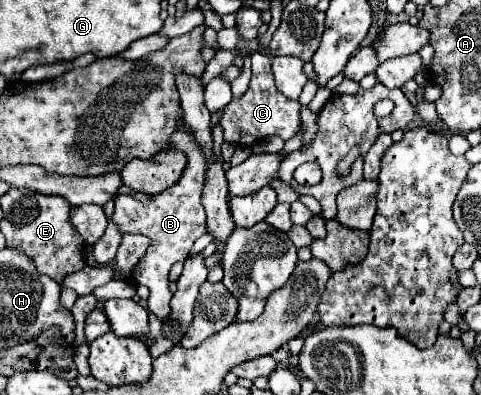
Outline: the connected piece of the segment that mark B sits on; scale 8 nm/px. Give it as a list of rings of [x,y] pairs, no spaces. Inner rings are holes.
[[[183,118],[177,120],[177,130],[169,138],[169,148],[181,150],[187,156],[187,166],[185,166],[181,178],[171,188],[151,196],[145,202],[135,200],[129,194],[117,194],[113,198],[115,212],[111,216],[111,222],[117,224],[121,234],[143,234],[151,240],[143,258],[135,264],[137,274],[133,274],[133,284],[143,284],[151,290],[151,294],[147,298],[149,310],[163,320],[163,336],[177,342],[181,338],[179,330],[165,326],[165,320],[169,318],[169,312],[171,312],[169,310],[169,300],[171,300],[169,270],[175,262],[185,260],[193,242],[207,232],[205,230],[205,208],[201,206],[201,194],[203,194],[203,188],[207,182],[207,176],[205,176],[207,158],[205,158],[201,146],[197,144],[197,140],[193,138],[193,132],[185,126]]]

